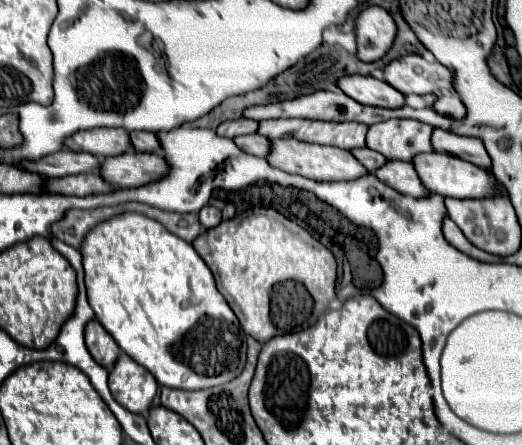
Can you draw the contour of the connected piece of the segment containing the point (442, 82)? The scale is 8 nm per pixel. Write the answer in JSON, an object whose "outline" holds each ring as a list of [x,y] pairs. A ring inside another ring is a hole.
{"outline":[[[403,56],[385,68],[385,80],[403,94],[439,94],[443,88],[453,92],[453,70],[439,62],[427,62],[421,56]]]}

